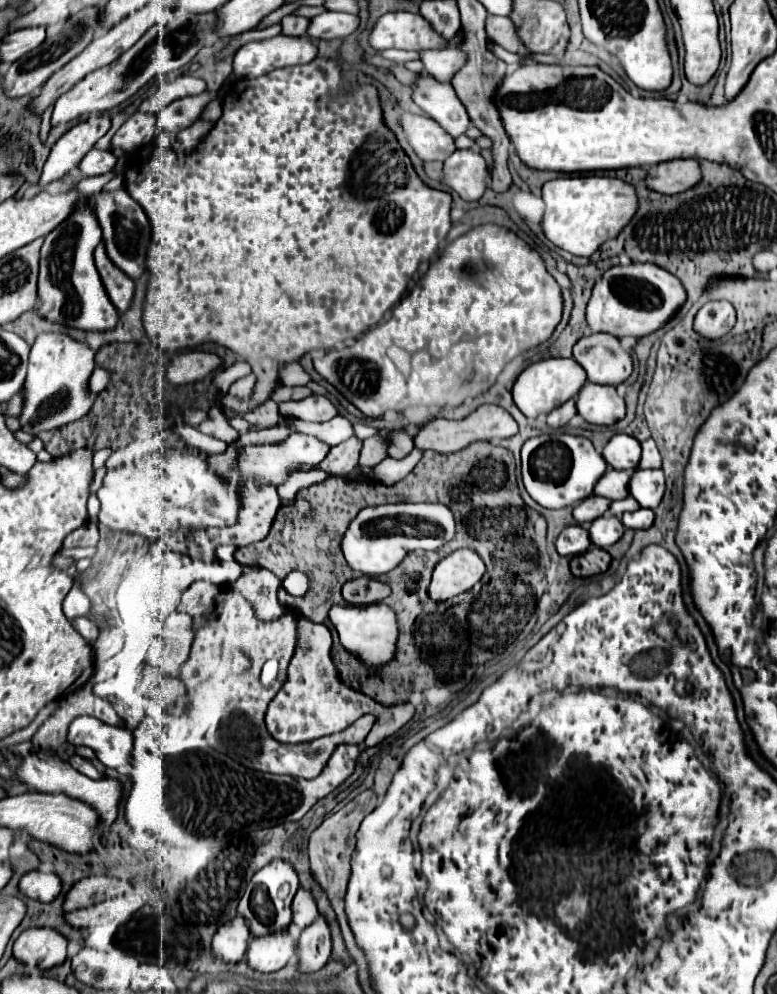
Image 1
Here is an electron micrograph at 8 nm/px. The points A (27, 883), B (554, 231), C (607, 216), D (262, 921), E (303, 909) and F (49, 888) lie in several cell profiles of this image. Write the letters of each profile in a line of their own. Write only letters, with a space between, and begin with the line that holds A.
A F
B C
D
E

